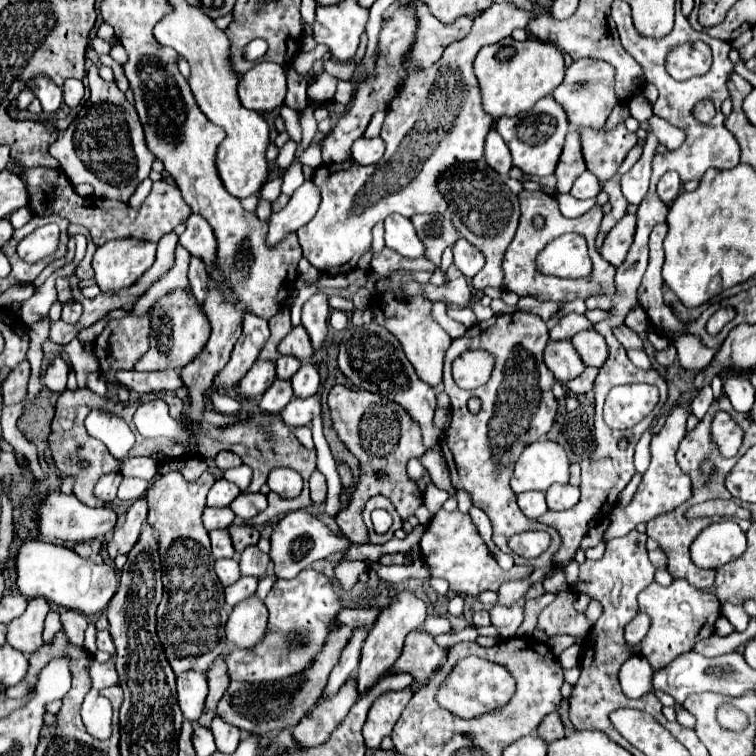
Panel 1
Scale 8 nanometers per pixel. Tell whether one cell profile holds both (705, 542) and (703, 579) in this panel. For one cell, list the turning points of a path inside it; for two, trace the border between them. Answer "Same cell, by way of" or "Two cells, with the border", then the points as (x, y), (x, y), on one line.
Two cells, with the border (715, 570), (695, 568), (694, 562), (691, 560), (690, 547), (696, 540), (696, 537), (708, 525), (719, 520)

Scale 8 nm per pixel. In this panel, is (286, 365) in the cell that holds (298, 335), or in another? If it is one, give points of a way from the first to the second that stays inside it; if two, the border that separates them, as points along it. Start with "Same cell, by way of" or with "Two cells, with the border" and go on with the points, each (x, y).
Two cells, with the border (281, 354), (296, 357), (296, 359), (299, 359), (302, 363)

